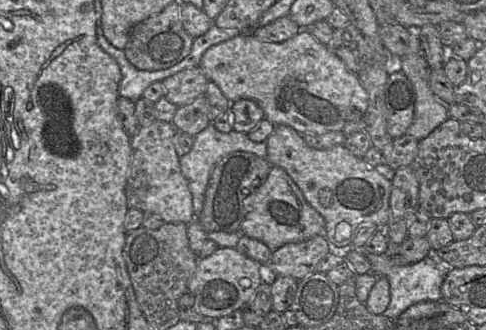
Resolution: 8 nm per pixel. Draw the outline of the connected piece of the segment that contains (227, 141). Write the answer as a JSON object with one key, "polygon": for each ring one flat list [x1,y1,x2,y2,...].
{"polygon":[[210,122,204,130,194,136,191,150,179,158,181,172,188,182,189,191,192,195,195,220,198,221,202,212,205,201,205,192,212,170,224,156,237,151,246,151,255,154,260,158,266,158,267,145,266,142,252,141,245,133,234,130,228,133,220,132,215,128,213,123]]}

